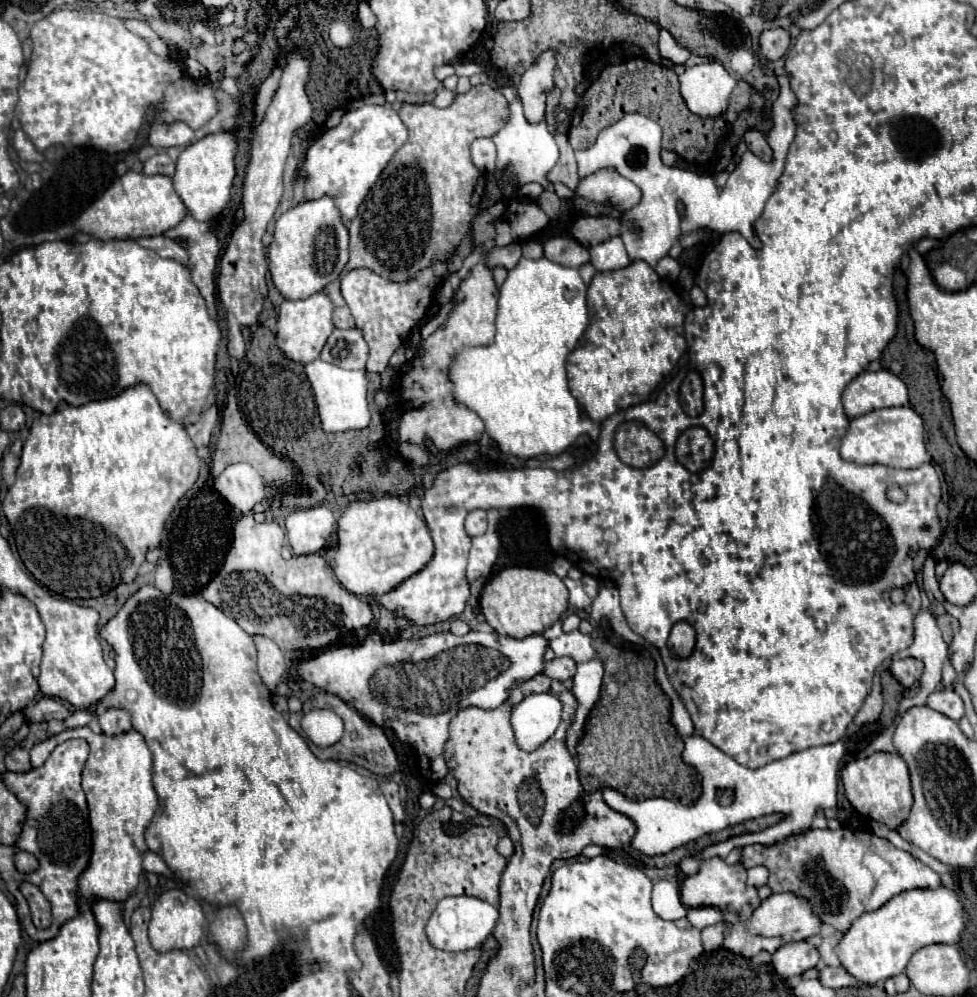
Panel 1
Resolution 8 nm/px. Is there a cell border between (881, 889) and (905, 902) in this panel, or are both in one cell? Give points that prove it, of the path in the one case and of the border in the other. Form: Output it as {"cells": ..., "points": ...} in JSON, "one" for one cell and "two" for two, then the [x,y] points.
{"cells":"two","points":[[867,913],[877,911],[880,907],[886,905],[892,897],[896,897],[896,895],[904,891],[909,891],[910,889],[930,889]]}

